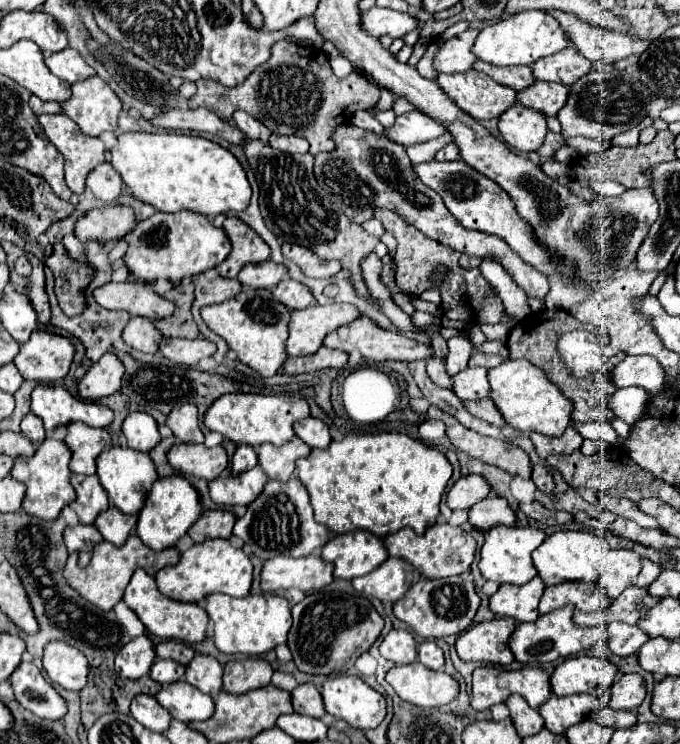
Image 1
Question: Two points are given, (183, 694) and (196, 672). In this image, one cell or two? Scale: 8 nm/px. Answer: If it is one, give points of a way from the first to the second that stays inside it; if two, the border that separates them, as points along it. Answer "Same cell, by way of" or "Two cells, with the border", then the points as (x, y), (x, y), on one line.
Two cells, with the border (184, 680), (188, 684), (194, 685), (197, 689), (199, 689), (199, 691), (202, 691), (203, 693), (208, 693), (209, 695), (212, 695), (214, 697)

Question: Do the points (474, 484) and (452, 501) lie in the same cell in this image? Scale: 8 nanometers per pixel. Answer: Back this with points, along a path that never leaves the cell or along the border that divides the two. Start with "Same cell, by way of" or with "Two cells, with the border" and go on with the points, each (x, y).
Same cell, by way of (465, 494)

